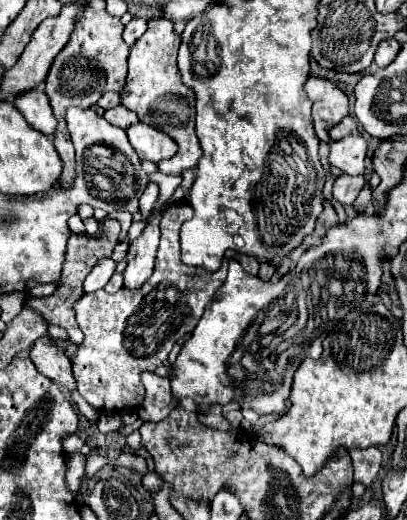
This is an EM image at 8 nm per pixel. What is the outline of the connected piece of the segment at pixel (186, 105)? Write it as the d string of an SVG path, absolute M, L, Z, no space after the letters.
M165 18L149 20L147 32L131 48L127 84L121 90L123 106L137 112L141 122L165 132L177 142L179 152L169 160L157 162L157 170L169 176L179 176L183 170L195 168L201 158L201 150L199 150L199 142L195 134L195 92L187 88L181 80L181 74L177 68L179 44L181 44L181 38L173 32L173 24L169 20Z

